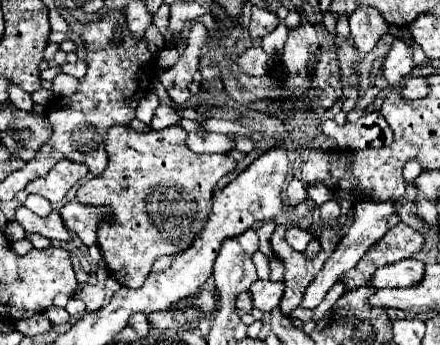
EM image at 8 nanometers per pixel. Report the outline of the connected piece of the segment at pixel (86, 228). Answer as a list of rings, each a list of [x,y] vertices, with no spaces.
[[[72,199],[60,209],[60,217],[64,225],[74,231],[84,245],[96,245],[96,229],[100,221],[112,221],[112,209],[96,209],[92,205],[80,205],[80,201]]]

